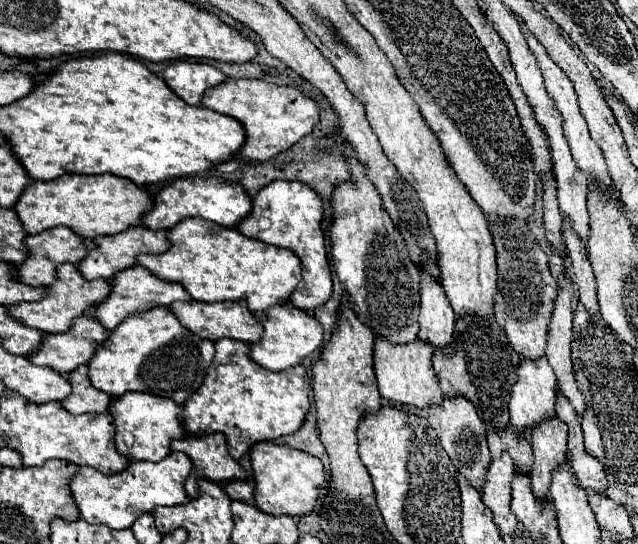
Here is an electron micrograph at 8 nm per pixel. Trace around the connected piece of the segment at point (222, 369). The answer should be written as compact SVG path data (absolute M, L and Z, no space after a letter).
M218 339L214 347L216 355L202 387L184 401L182 421L188 433L224 433L228 453L238 461L254 443L274 441L300 429L310 409L310 377L302 365L274 373L248 357L250 345L242 345L234 339Z

